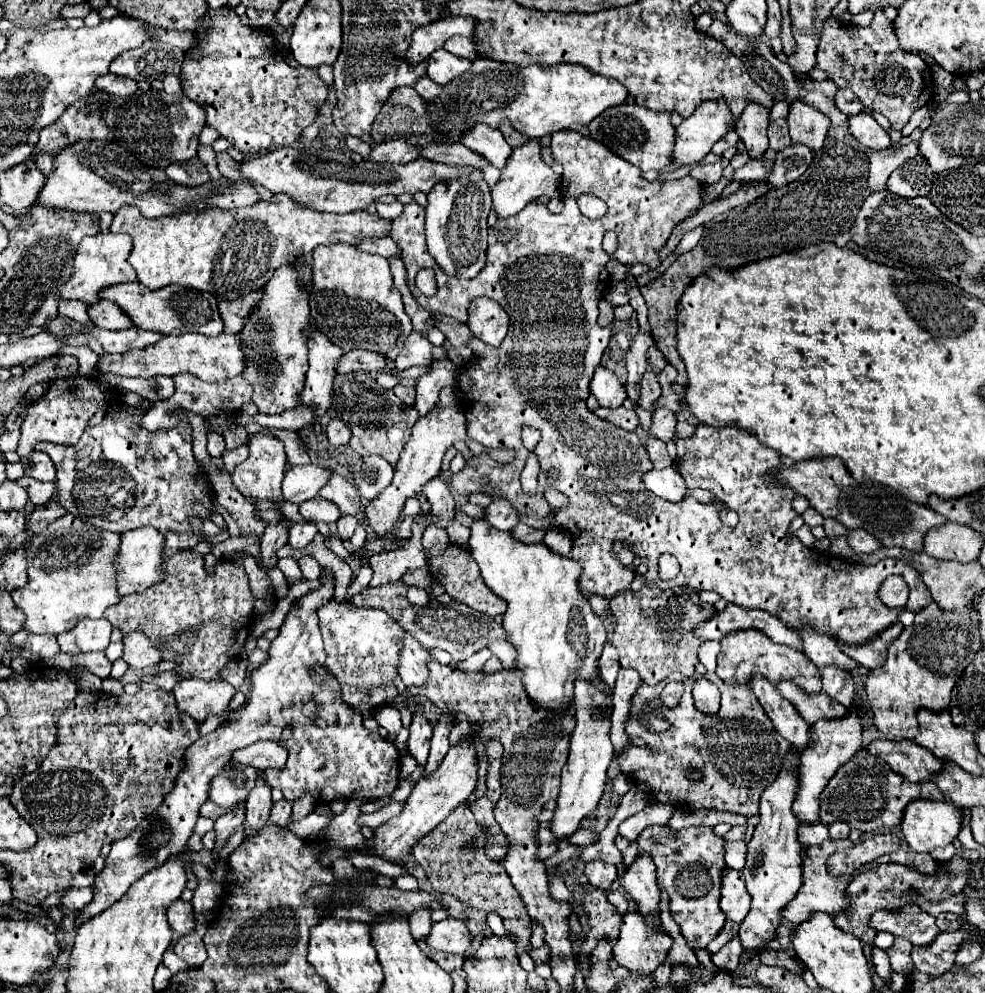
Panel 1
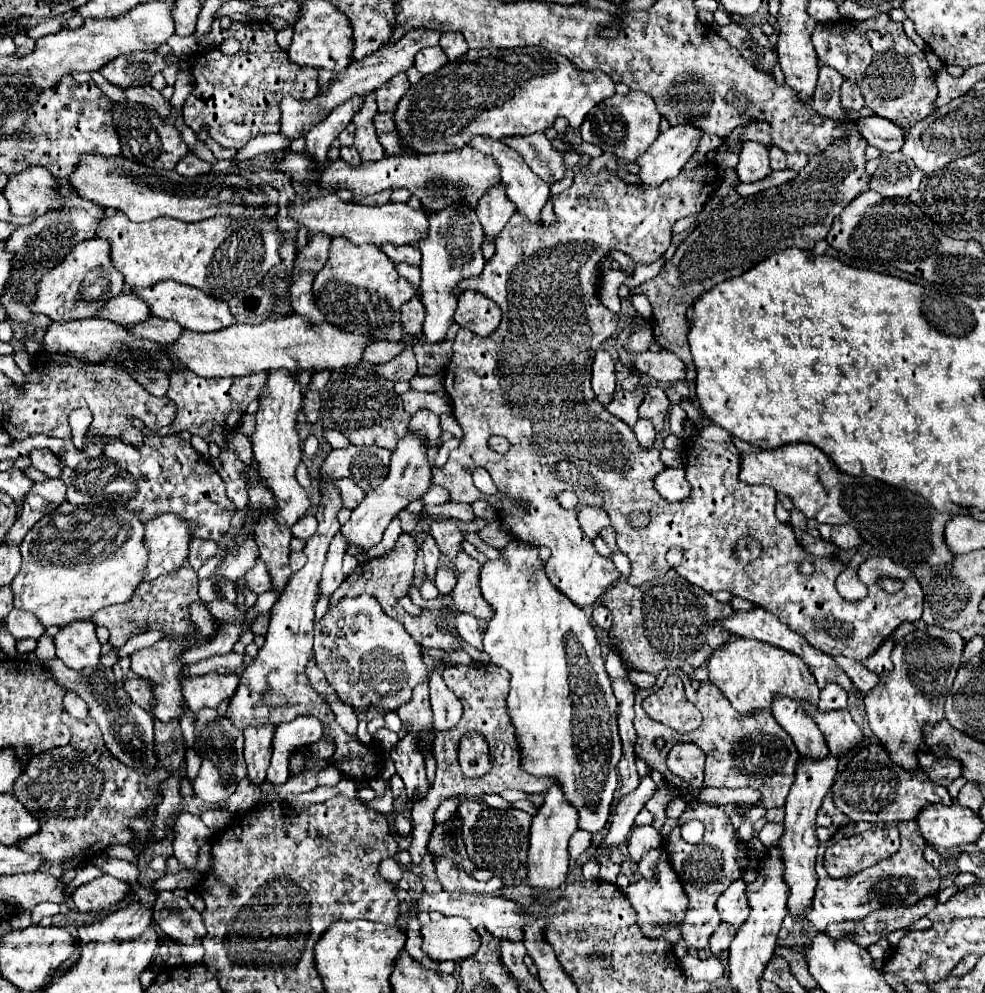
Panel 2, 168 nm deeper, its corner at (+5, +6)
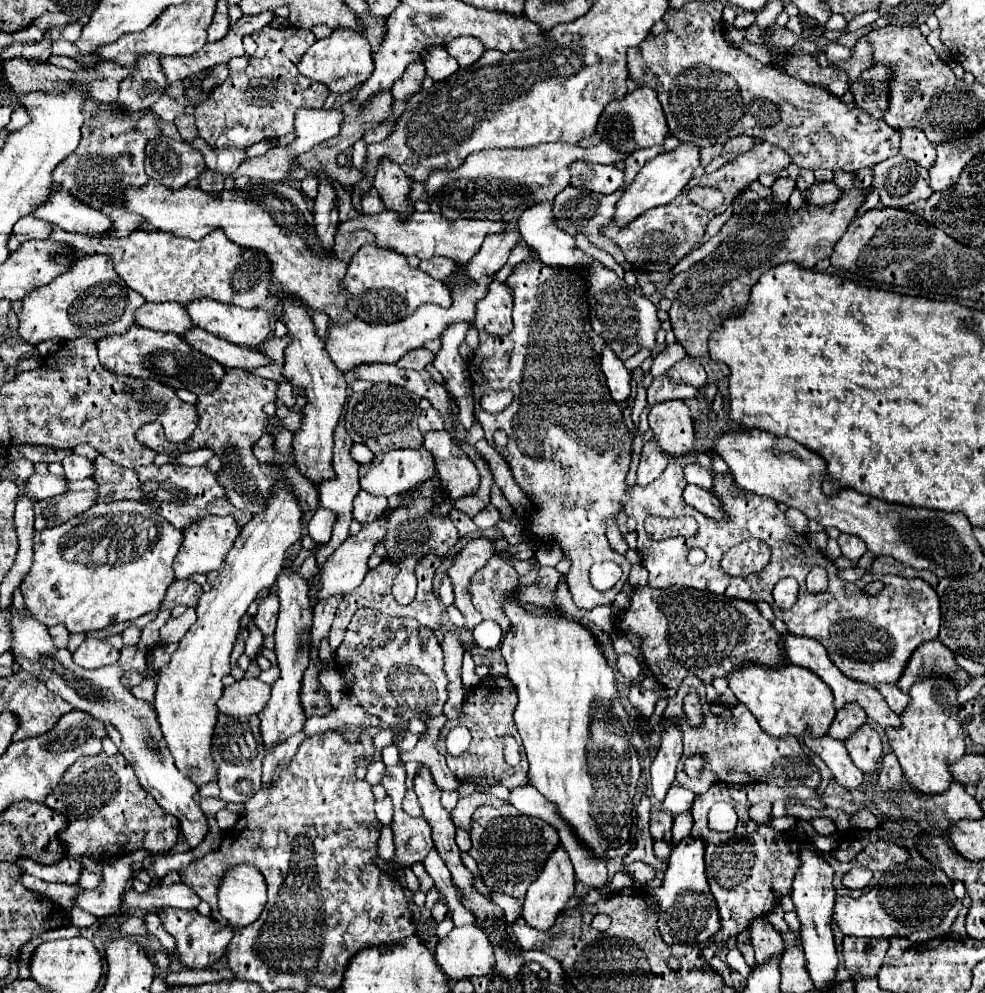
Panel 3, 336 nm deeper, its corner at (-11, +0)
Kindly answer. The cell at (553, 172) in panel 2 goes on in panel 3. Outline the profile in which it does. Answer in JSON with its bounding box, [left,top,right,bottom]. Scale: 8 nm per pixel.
[572,163,624,193]

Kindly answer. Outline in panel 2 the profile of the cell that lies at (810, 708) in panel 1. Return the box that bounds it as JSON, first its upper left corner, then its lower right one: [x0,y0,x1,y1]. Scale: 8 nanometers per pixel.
[800,701,864,755]

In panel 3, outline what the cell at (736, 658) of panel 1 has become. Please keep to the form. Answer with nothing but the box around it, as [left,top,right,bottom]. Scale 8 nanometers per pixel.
[728,665,836,737]

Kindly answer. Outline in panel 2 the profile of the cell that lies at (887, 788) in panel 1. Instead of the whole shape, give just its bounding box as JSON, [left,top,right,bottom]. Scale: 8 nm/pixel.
[830,743,952,823]

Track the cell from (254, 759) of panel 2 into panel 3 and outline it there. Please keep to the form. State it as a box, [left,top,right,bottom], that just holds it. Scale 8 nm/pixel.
[258,559,312,749]

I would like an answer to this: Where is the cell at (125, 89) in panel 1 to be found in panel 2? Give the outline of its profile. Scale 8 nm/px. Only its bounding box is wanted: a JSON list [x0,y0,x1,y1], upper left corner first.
[124,85,170,117]

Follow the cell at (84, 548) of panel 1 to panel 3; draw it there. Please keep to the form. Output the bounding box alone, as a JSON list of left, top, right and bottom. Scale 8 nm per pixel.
[22,501,184,633]

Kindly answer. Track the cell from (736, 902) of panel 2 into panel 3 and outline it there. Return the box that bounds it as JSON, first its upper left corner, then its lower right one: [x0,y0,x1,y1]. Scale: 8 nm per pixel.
[750,917,784,963]

